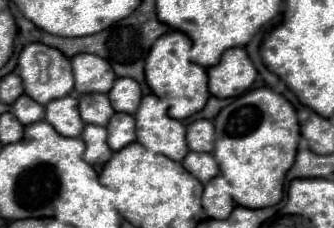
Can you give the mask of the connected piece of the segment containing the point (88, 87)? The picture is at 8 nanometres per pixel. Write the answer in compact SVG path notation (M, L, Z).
M81 53L71 59L73 75L75 75L75 93L109 93L113 87L115 75L109 63L99 55Z

